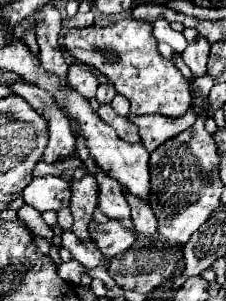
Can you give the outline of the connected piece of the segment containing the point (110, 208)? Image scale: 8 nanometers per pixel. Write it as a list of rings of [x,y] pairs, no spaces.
[[[102,172],[96,174],[96,178],[98,178],[98,184],[100,184],[100,196],[98,196],[100,202],[98,202],[98,208],[108,218],[120,220],[126,230],[134,232],[134,226],[132,226],[132,220],[130,220],[130,206],[126,202],[122,186],[114,178],[108,178]]]

